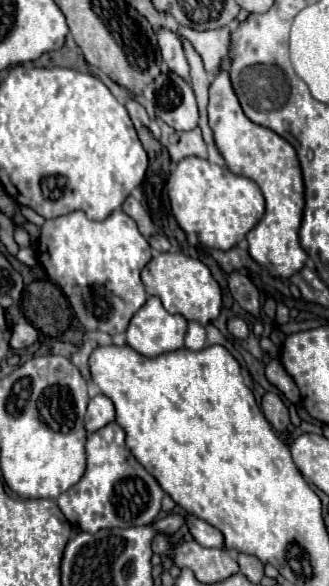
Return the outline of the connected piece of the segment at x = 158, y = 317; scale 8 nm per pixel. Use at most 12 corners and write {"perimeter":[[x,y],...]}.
{"perimeter":[[148,297],[126,329],[146,357],[184,345],[188,321]]}

